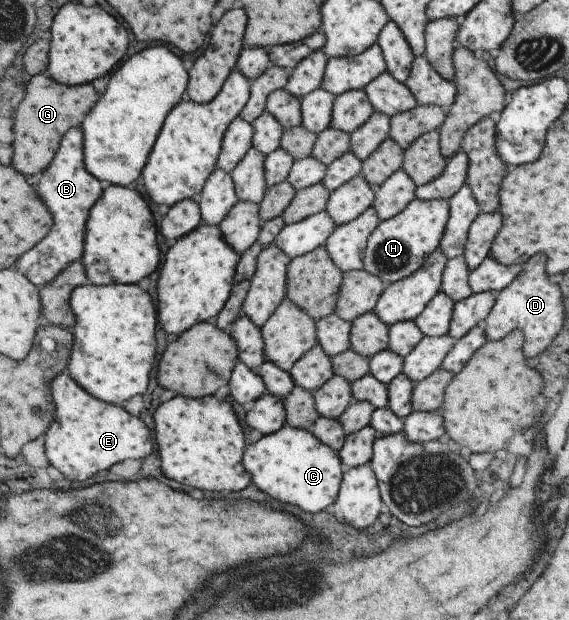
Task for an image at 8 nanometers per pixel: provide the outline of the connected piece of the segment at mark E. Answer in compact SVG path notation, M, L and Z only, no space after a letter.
M69 372L59 375L54 380L52 393L56 404L56 419L45 434L46 455L49 463L63 474L66 474L67 479L87 480L99 470L107 470L115 462L121 462L125 458L143 458L143 456L147 456L155 450L149 428L141 422L141 419L131 416L119 405L107 404L91 396Z

